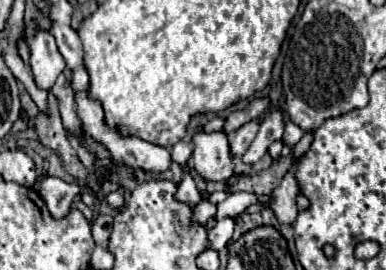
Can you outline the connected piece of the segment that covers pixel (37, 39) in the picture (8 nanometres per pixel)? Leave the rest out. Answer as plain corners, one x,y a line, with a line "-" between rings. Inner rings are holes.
38,32
30,42
30,66
34,82
42,90
50,90
56,78
66,70
66,62
50,32

